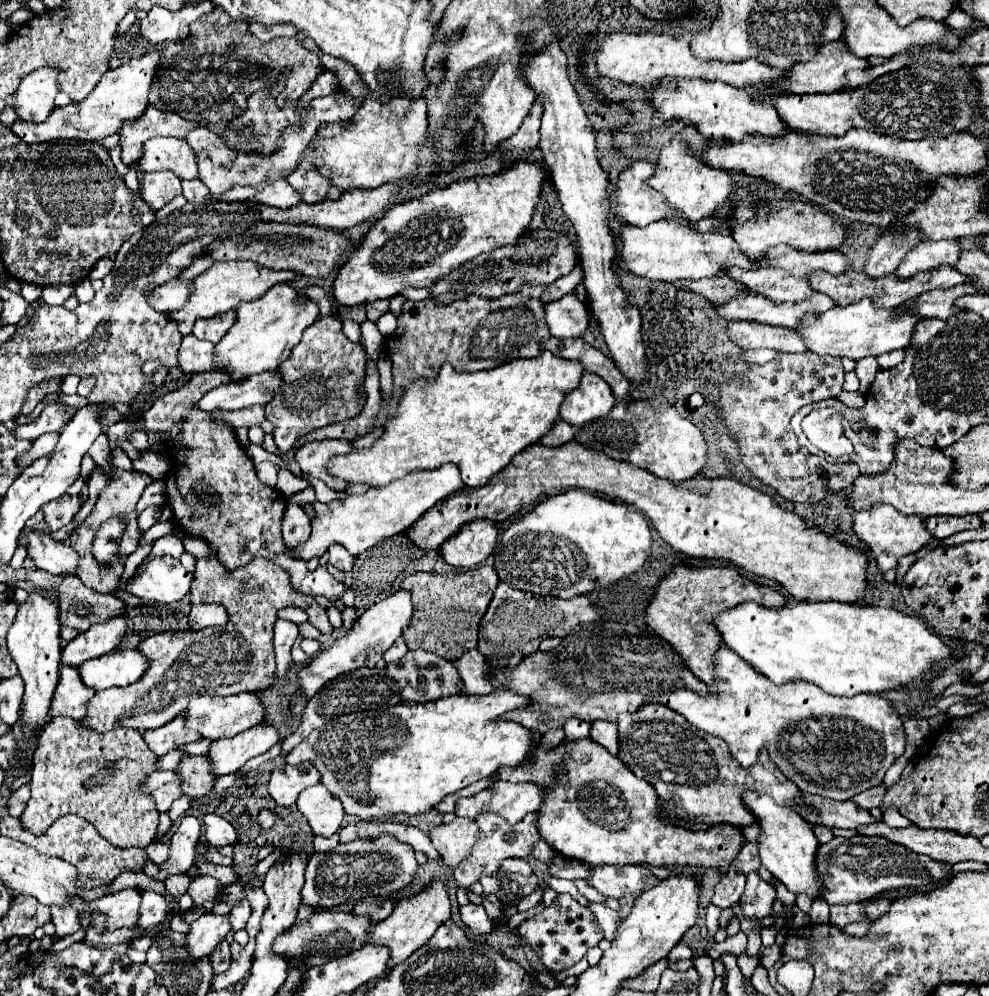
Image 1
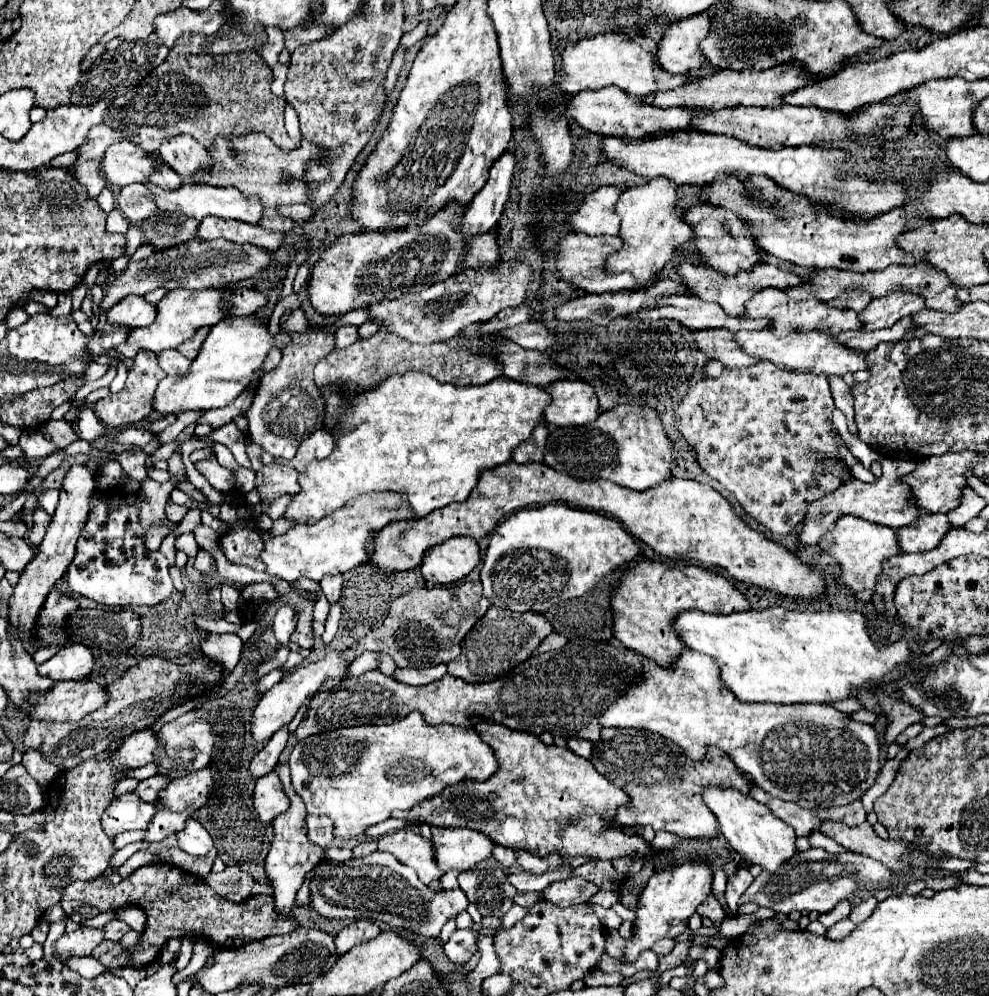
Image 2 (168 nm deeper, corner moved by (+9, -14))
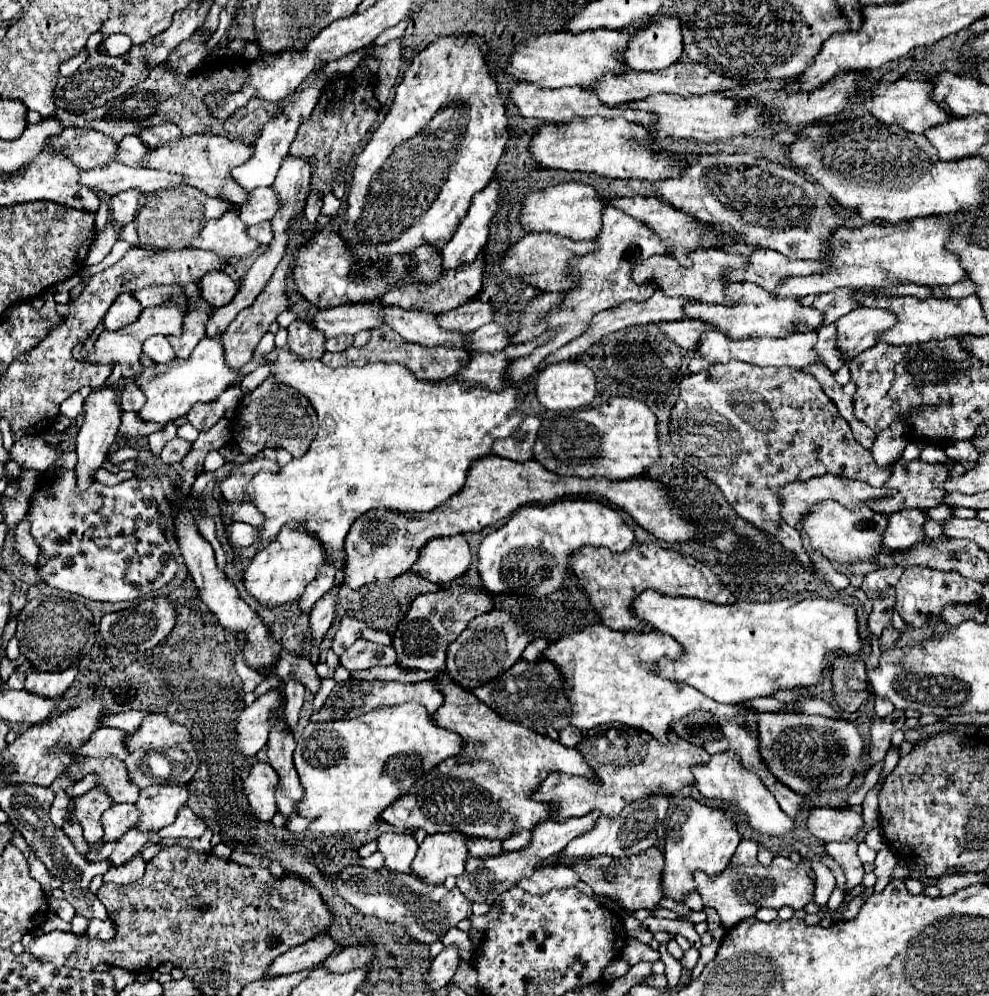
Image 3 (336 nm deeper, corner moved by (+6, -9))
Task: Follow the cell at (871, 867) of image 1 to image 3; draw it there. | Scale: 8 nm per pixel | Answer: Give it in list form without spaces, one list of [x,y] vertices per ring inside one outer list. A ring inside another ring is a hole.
[[[775,856],[771,866],[755,864],[755,866],[743,868],[743,870],[727,868],[717,878],[707,878],[707,874],[695,872],[693,878],[697,884],[697,892],[703,898],[703,904],[711,906],[719,912],[721,924],[725,928],[731,928],[733,924],[741,922],[743,918],[753,916],[757,912],[757,908],[761,908],[761,906],[775,908],[775,910],[789,906],[793,910],[801,910],[815,896],[815,878],[813,878],[813,868],[811,868],[811,858],[801,858],[799,864],[793,864],[791,858]]]

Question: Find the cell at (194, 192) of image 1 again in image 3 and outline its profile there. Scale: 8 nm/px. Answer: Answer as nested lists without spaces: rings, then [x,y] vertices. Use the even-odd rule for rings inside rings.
[[[127,136],[119,142],[119,162],[133,166],[133,168],[143,168],[143,156],[149,154],[149,146],[141,142],[137,136]]]

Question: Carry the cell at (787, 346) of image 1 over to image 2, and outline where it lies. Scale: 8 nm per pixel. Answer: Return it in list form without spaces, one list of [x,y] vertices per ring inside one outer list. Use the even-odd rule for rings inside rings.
[[[700,329],[692,333],[696,347],[708,357],[720,361],[724,367],[750,367],[756,365],[756,357],[746,355],[726,329]]]

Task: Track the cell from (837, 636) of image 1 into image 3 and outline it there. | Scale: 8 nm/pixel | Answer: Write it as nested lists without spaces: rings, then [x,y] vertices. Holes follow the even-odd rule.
[[[643,592],[633,602],[633,612],[647,620],[659,632],[671,634],[677,642],[685,646],[683,658],[677,662],[661,660],[655,666],[663,678],[671,678],[677,682],[689,682],[707,698],[713,698],[723,704],[745,704],[753,698],[767,698],[779,690],[795,690],[795,688],[813,688],[821,682],[823,676],[823,660],[831,654],[859,654],[863,648],[863,640],[859,636],[857,614],[853,606],[813,598],[813,600],[777,600],[777,602],[735,602],[731,606],[719,606],[693,598],[671,598],[657,592]]]

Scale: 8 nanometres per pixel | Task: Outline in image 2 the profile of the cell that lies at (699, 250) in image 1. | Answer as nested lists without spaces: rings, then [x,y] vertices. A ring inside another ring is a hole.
[[[572,233],[568,237],[562,237],[558,241],[556,249],[556,271],[558,279],[566,281],[572,285],[572,289],[580,289],[586,293],[604,293],[604,291],[620,291],[620,289],[630,289],[634,283],[634,277],[630,273],[608,273],[604,271],[604,261],[610,253],[614,253],[618,245],[618,237],[588,237],[584,233]]]

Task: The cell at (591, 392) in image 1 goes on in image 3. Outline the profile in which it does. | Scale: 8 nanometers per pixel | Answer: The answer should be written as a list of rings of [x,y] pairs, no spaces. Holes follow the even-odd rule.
[[[581,362],[551,364],[537,374],[535,394],[547,410],[585,408],[597,394],[595,376]]]

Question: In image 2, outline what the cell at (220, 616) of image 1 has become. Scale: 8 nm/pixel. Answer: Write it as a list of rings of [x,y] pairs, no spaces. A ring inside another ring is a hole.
[[[200,631],[200,643],[204,655],[216,661],[226,671],[232,671],[238,665],[240,655],[244,651],[244,641],[234,633],[226,633],[226,635],[210,633],[206,637],[206,631]]]

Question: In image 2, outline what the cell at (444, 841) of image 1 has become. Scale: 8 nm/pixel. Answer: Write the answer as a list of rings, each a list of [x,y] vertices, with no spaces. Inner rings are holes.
[[[398,829],[378,839],[378,851],[392,853],[400,863],[416,869],[422,883],[432,883],[442,877],[434,861],[432,843],[414,833],[412,829]]]

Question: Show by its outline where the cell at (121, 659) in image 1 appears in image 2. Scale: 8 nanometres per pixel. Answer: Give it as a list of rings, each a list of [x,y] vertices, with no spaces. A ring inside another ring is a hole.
[[[90,679],[84,681],[60,681],[52,685],[48,695],[36,695],[36,699],[28,703],[20,703],[20,711],[24,711],[30,719],[52,719],[52,721],[80,721],[84,715],[102,707],[108,701],[106,689]]]

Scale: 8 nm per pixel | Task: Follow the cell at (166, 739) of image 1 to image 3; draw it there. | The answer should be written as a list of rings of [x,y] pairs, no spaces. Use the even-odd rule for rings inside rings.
[[[99,728],[91,734],[89,742],[85,742],[79,754],[93,756],[93,758],[117,758],[125,760],[129,756],[127,748],[127,732],[117,728]]]

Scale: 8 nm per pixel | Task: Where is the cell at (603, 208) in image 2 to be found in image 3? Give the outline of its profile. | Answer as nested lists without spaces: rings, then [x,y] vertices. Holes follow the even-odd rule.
[[[567,182],[531,194],[521,210],[521,224],[529,232],[557,232],[573,240],[593,240],[603,228],[601,216],[605,204],[605,196],[601,196],[593,186],[583,182]]]

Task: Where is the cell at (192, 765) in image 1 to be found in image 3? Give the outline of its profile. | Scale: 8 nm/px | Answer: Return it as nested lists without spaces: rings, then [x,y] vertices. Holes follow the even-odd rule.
[[[83,758],[75,766],[69,766],[69,770],[73,772],[75,782],[89,772],[97,772],[97,784],[103,786],[115,802],[137,802],[139,798],[139,786],[131,780],[127,766],[119,760],[111,762],[111,758]]]

